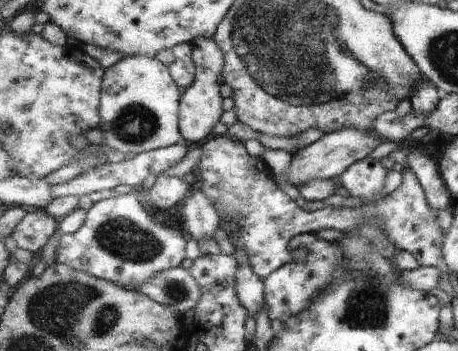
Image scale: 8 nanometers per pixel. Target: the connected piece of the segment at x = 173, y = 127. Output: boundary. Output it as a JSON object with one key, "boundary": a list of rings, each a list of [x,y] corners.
{"boundary":[[[134,56],[121,58],[106,68],[99,110],[102,113],[105,148],[135,156],[147,151],[172,147],[183,139],[180,129],[182,94],[171,76],[170,67],[157,58]]]}

